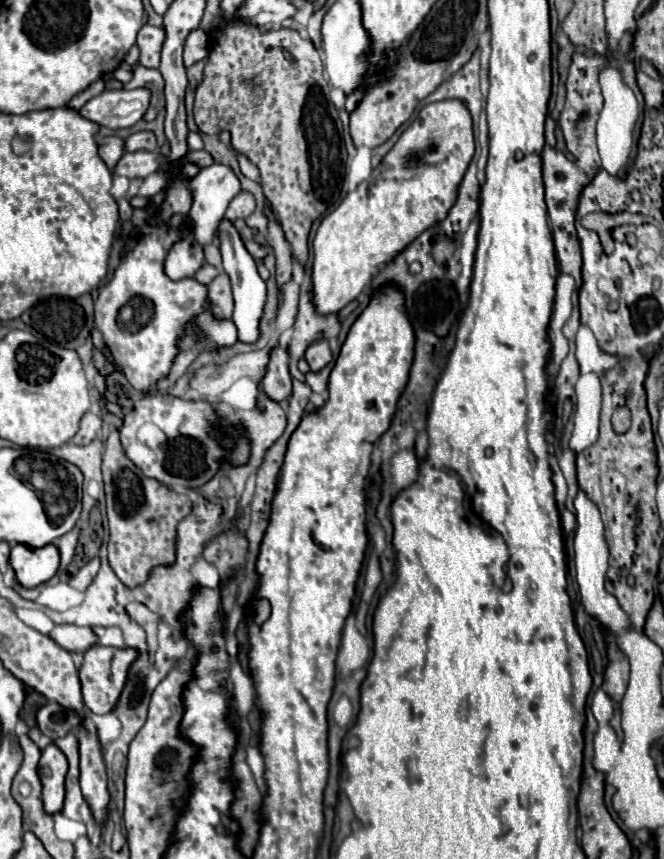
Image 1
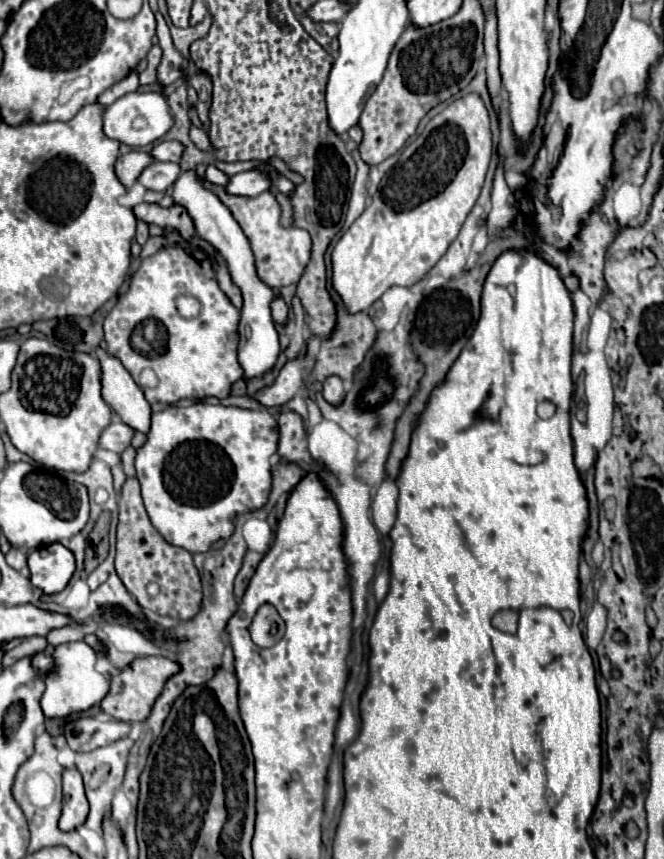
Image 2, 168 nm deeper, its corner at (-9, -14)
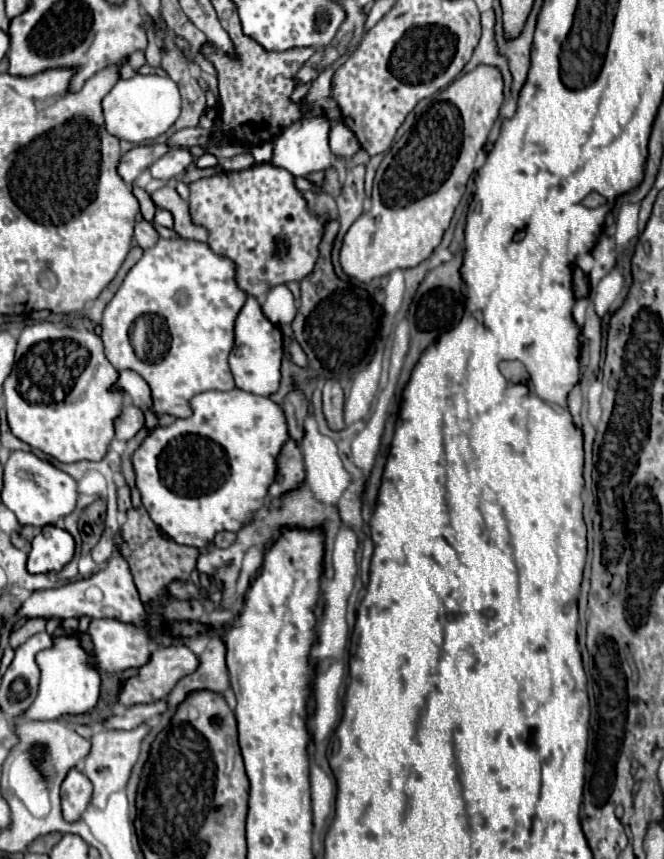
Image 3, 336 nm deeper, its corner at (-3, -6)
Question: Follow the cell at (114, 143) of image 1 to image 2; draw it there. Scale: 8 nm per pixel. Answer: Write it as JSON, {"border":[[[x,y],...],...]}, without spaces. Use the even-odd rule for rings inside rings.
{"border":[[[131,150],[125,156],[119,156],[115,162],[115,174],[125,188],[131,188],[143,168],[151,162],[151,156],[143,150]]]}

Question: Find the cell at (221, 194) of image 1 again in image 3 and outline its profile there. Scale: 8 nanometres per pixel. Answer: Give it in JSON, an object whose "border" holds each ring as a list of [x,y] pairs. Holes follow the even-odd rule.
{"border":[[[325,116],[305,118],[301,122],[283,128],[283,132],[275,138],[275,152],[271,164],[283,166],[293,176],[303,176],[303,178],[307,178],[313,172],[327,170],[333,164],[333,154],[329,150],[329,128],[331,122]]]}

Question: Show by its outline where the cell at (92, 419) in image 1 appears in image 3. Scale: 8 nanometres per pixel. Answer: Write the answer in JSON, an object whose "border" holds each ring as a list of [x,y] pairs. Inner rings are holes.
{"border":[[[125,404],[121,418],[117,420],[117,430],[115,430],[115,438],[117,440],[131,440],[141,428],[145,428],[145,414],[139,406],[131,406]]]}

